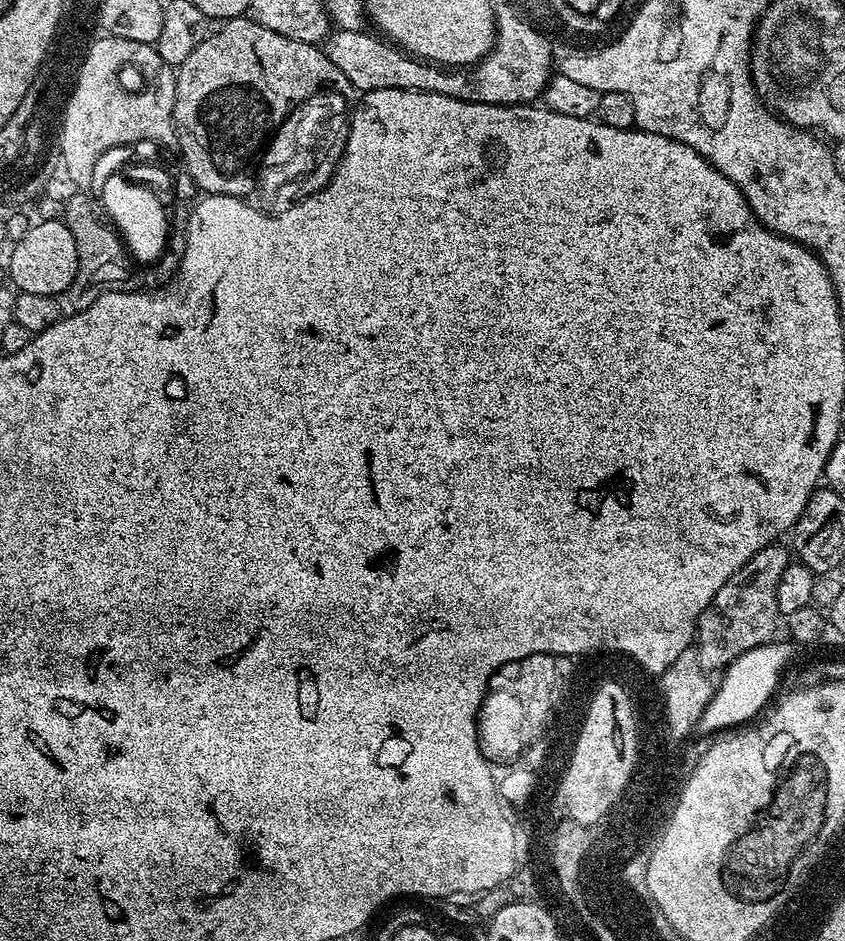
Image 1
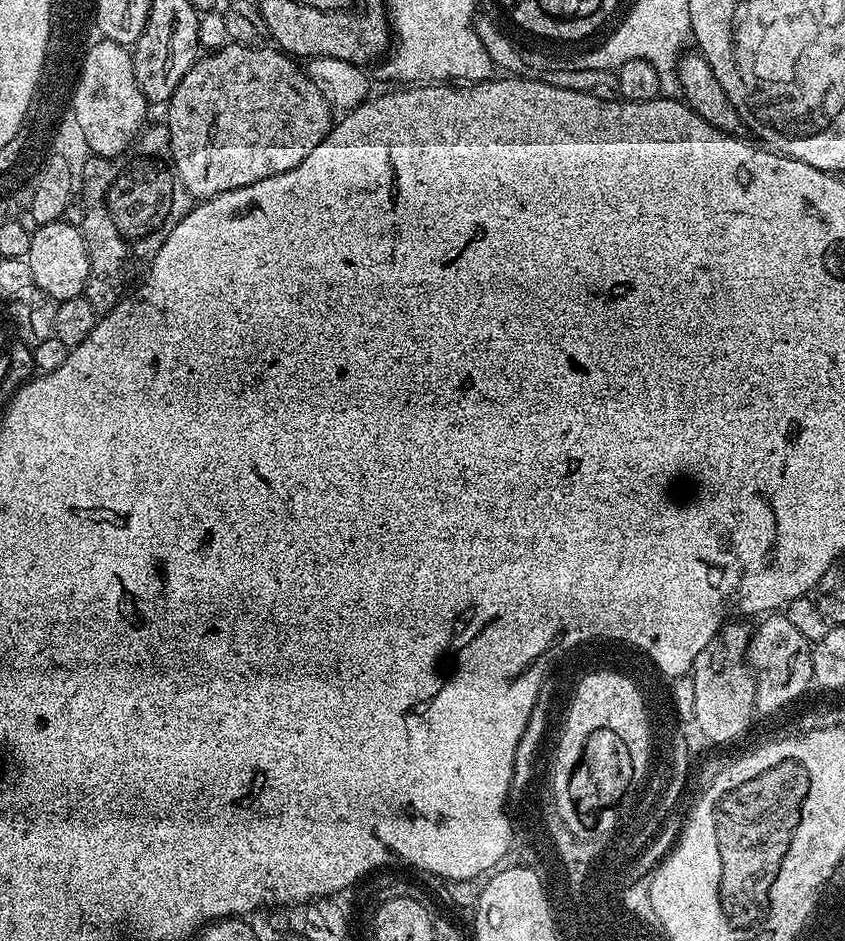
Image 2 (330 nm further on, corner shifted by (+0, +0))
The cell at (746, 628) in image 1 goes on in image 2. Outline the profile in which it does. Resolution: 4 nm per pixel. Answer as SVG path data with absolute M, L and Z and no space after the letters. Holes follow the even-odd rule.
M729 622L706 642L702 654L694 658L691 677L694 682L694 714L697 721L702 724L704 732L716 740L726 740L730 736L740 736L749 731L749 726L756 718L756 682L752 669L748 664L748 643L753 634L751 627L747 628L744 622Z

